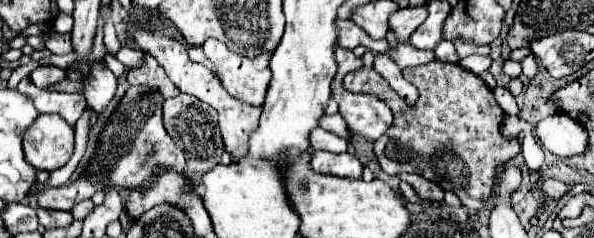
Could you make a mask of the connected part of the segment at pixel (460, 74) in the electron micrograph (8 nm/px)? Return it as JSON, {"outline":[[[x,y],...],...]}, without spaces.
{"outline":[[[432,60],[422,66],[414,68],[404,68],[404,78],[418,88],[418,100],[416,106],[406,106],[406,102],[390,90],[388,82],[372,70],[372,68],[362,68],[344,78],[344,88],[350,92],[372,92],[378,98],[384,98],[388,102],[392,114],[394,114],[394,124],[386,130],[386,134],[374,142],[374,154],[386,174],[402,174],[402,172],[412,172],[420,174],[432,182],[436,182],[442,190],[454,192],[464,206],[470,210],[478,212],[482,210],[482,200],[486,200],[492,194],[492,186],[496,182],[496,172],[498,168],[512,160],[520,152],[520,142],[518,138],[508,140],[502,134],[502,122],[504,122],[504,110],[498,106],[492,90],[472,72],[464,70],[460,64],[450,64],[442,60]]]}

